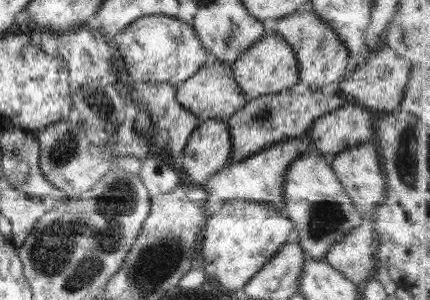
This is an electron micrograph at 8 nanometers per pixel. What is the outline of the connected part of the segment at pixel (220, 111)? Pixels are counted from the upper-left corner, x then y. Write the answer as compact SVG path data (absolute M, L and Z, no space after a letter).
M212 59L191 78L181 81L176 86L176 99L180 101L180 106L196 115L198 120L218 119L224 121L239 109L244 108L248 102L239 86L234 79L232 66Z

